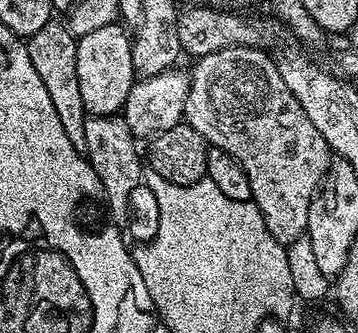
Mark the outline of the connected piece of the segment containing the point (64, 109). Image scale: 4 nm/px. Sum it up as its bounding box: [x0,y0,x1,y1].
[26,20,90,155]

